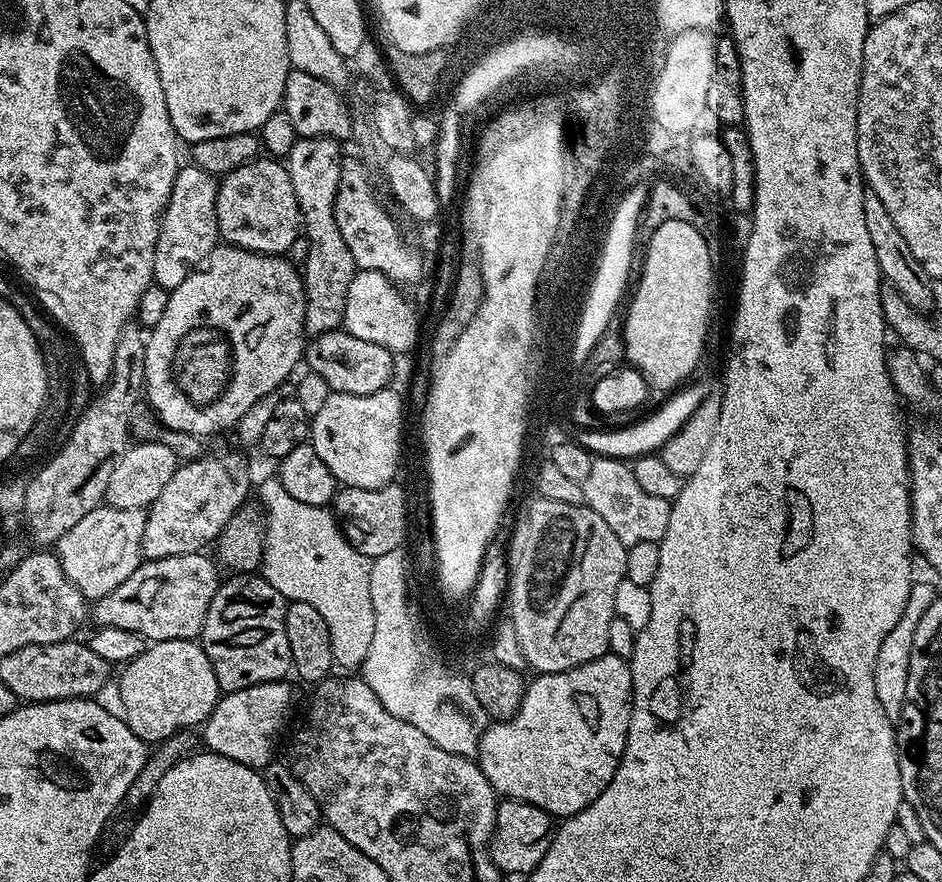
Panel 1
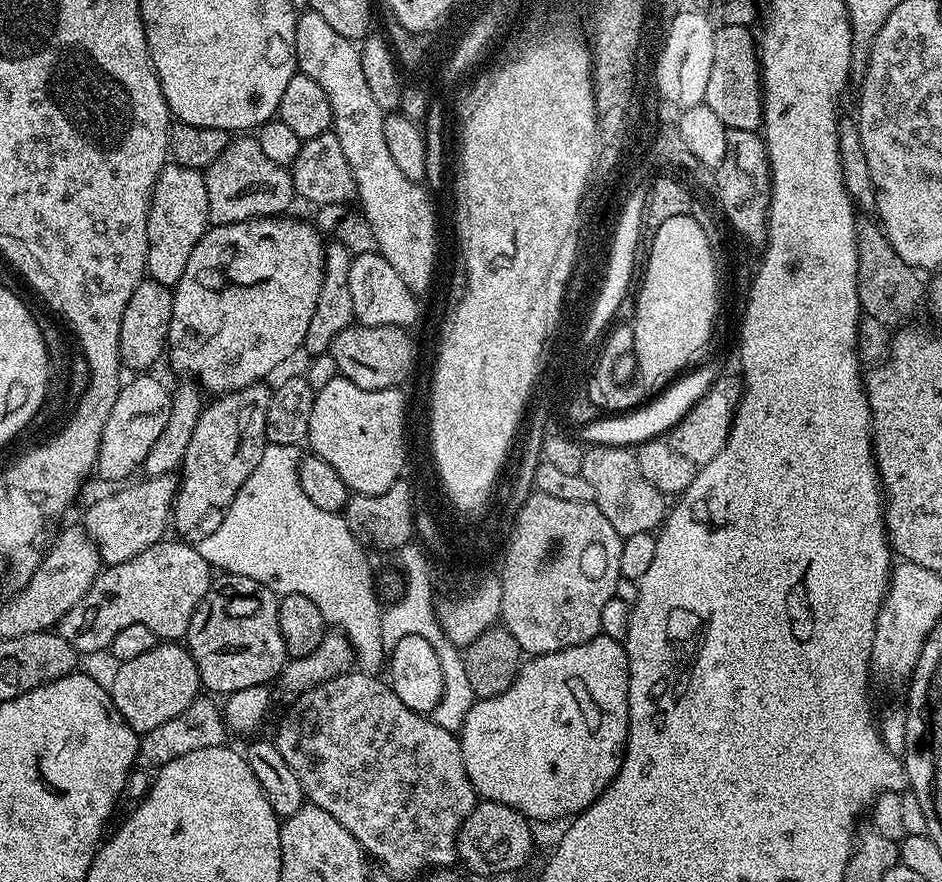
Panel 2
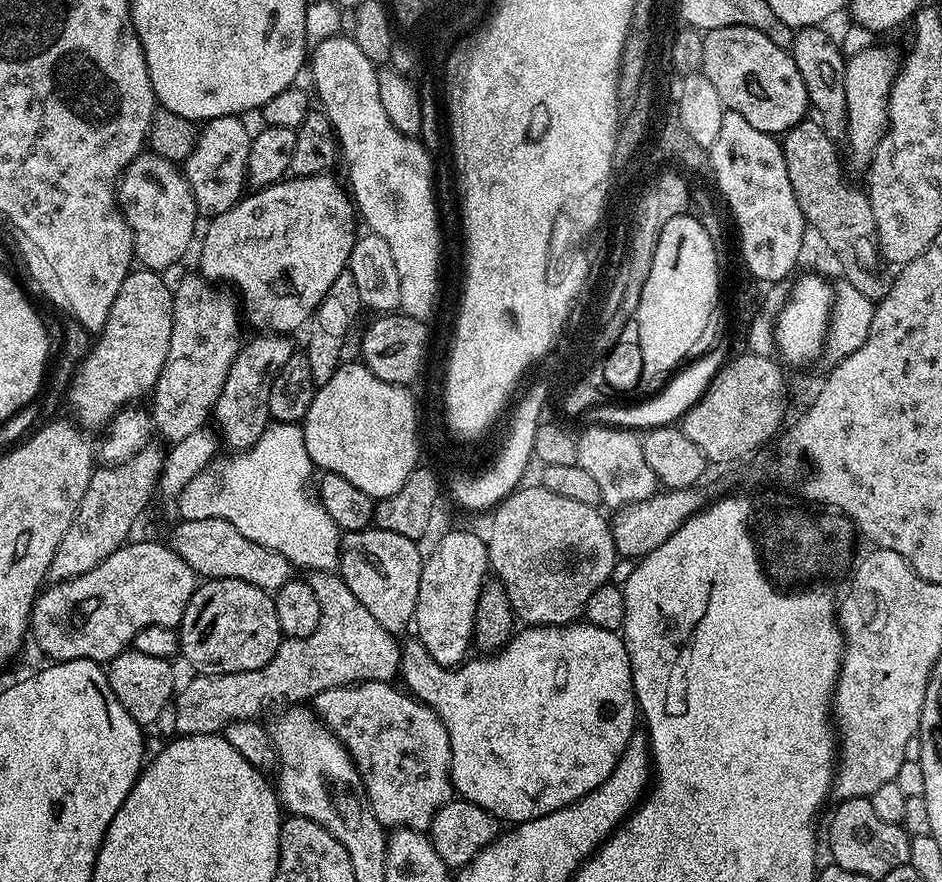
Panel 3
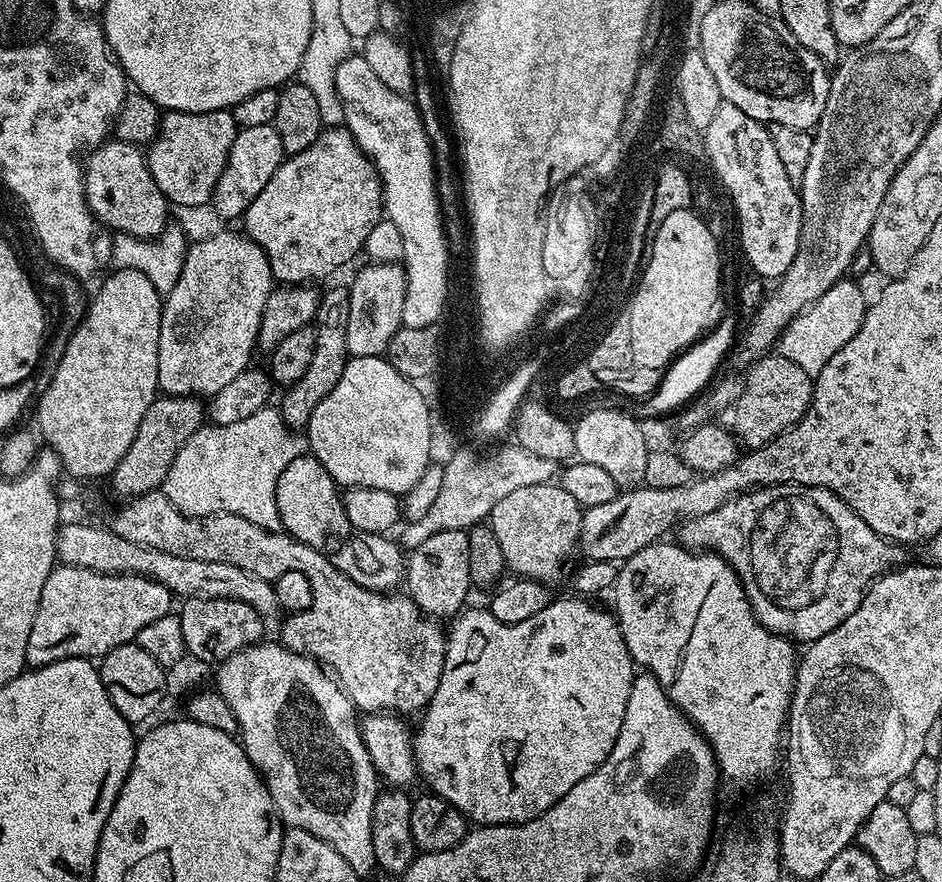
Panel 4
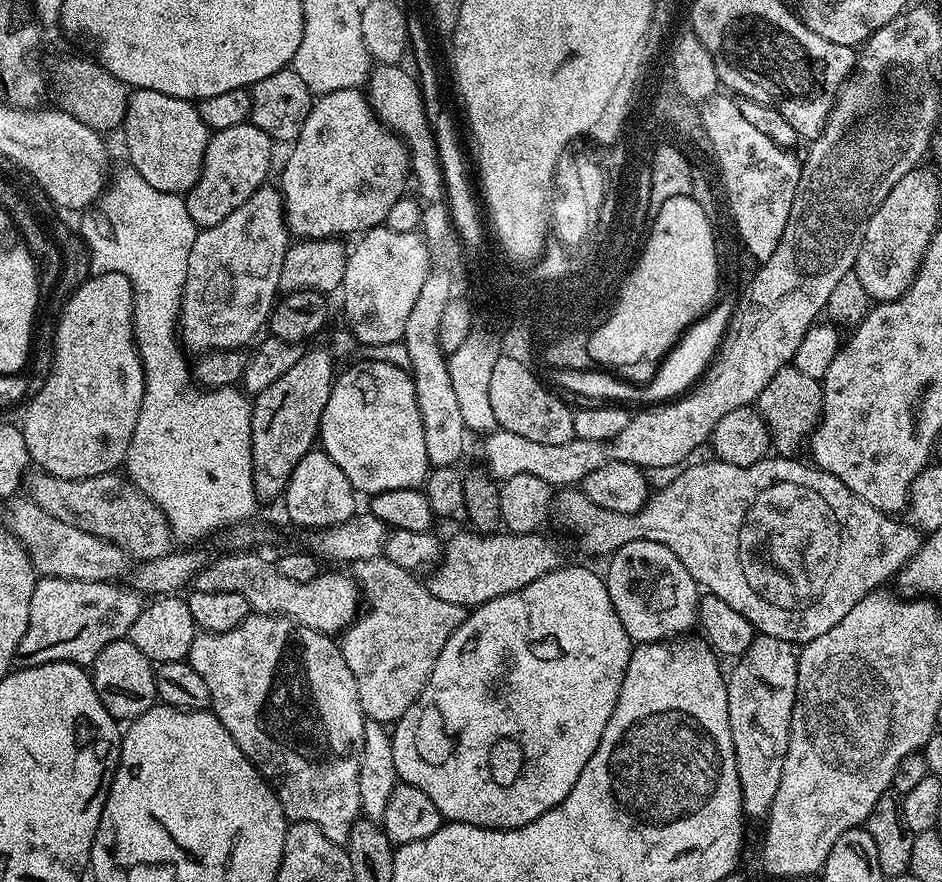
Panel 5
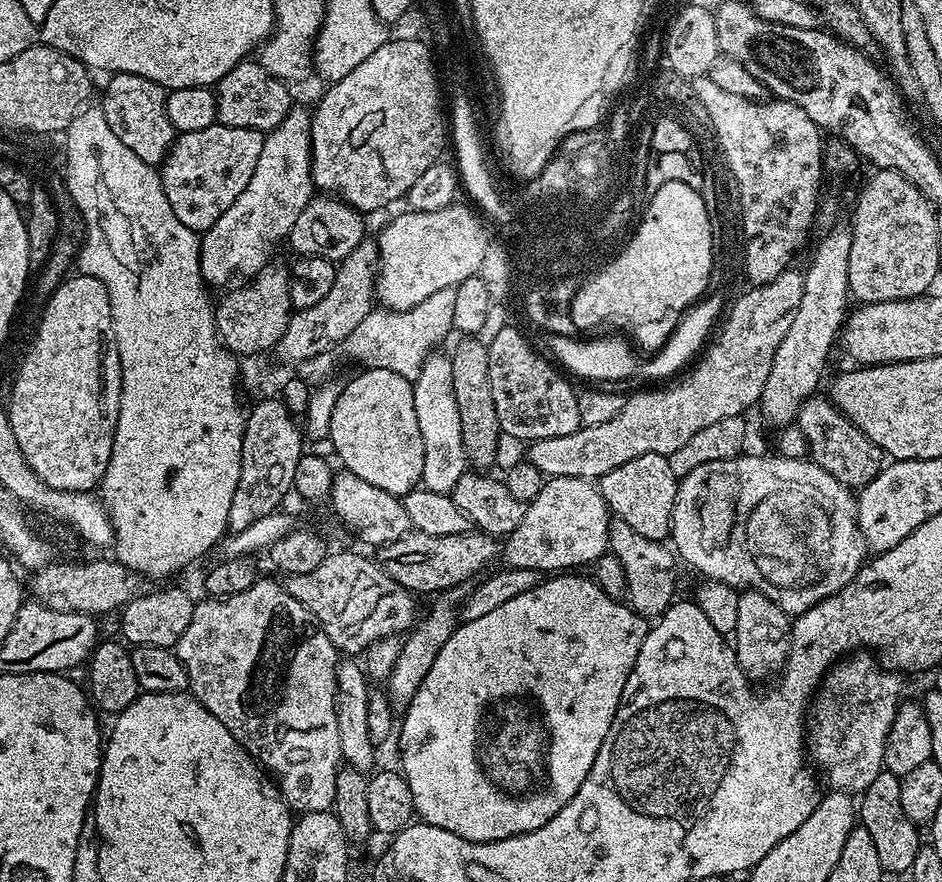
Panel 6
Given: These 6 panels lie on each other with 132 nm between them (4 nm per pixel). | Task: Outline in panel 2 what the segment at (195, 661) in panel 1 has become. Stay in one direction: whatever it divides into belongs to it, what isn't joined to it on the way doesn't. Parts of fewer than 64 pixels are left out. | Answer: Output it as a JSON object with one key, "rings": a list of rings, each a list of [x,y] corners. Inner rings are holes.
{"rings":[[[157,642],[146,654],[138,654],[138,658],[117,663],[115,667],[110,683],[112,701],[118,714],[122,714],[138,734],[154,730],[154,726],[162,726],[162,722],[170,722],[170,718],[178,718],[202,692],[194,658],[187,647],[176,642]]]}

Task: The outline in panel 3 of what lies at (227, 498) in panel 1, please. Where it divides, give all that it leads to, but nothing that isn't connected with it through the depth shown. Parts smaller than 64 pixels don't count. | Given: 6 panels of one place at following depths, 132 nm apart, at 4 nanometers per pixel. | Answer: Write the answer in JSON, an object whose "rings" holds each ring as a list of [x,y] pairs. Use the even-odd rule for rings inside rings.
{"rings":[[[256,334],[253,340],[241,343],[240,353],[230,366],[230,374],[226,374],[226,382],[222,382],[222,394],[218,394],[218,402],[214,409],[214,424],[218,429],[219,439],[228,450],[243,450],[254,446],[254,442],[263,434],[270,423],[268,399],[270,386],[274,386],[274,378],[278,378],[278,370],[286,366],[287,360],[294,355],[293,337],[288,334]]]}

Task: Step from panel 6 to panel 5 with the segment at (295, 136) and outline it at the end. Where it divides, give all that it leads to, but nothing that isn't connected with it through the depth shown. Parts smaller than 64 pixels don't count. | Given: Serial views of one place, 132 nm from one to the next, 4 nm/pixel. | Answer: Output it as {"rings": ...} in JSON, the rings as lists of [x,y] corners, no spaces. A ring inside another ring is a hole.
{"rings":[[[276,186],[259,188],[246,198],[246,202],[242,202],[242,206],[238,206],[238,210],[234,210],[234,214],[222,218],[218,226],[197,231],[194,246],[190,246],[190,262],[186,266],[186,286],[178,321],[179,339],[189,353],[240,350],[248,346],[244,344],[251,345],[261,335],[260,331],[265,331],[268,318],[278,303],[282,258],[286,258],[289,243],[288,223],[284,221],[284,198]]]}

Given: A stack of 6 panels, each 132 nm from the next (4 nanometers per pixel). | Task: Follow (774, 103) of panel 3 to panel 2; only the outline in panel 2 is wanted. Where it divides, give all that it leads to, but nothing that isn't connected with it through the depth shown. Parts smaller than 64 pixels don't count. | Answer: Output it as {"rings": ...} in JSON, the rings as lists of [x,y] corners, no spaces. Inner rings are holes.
{"rings":[[[720,24],[713,34],[713,65],[710,71],[710,80],[707,83],[706,94],[703,103],[710,106],[710,110],[714,110],[714,114],[718,114],[718,118],[722,118],[725,128],[729,130],[746,130],[747,132],[756,132],[764,123],[764,97],[762,95],[762,85],[760,82],[760,62],[758,59],[758,44],[754,39],[753,33],[747,27],[742,25],[732,26]]]}

